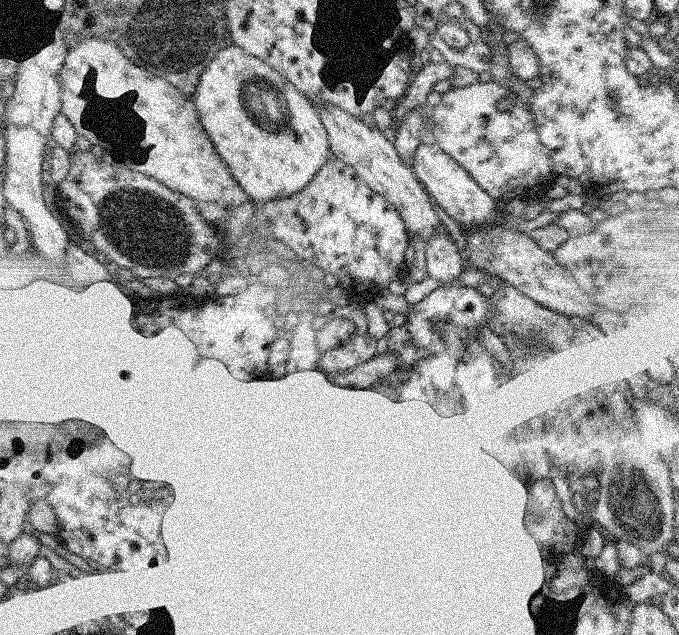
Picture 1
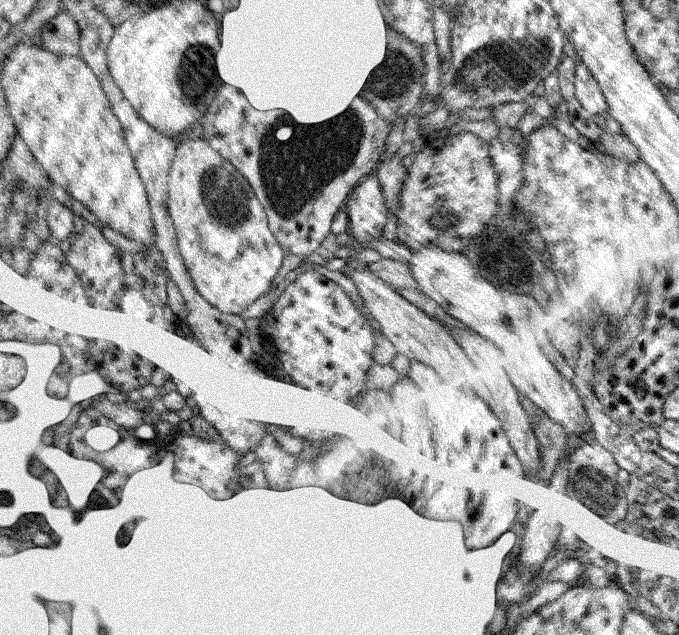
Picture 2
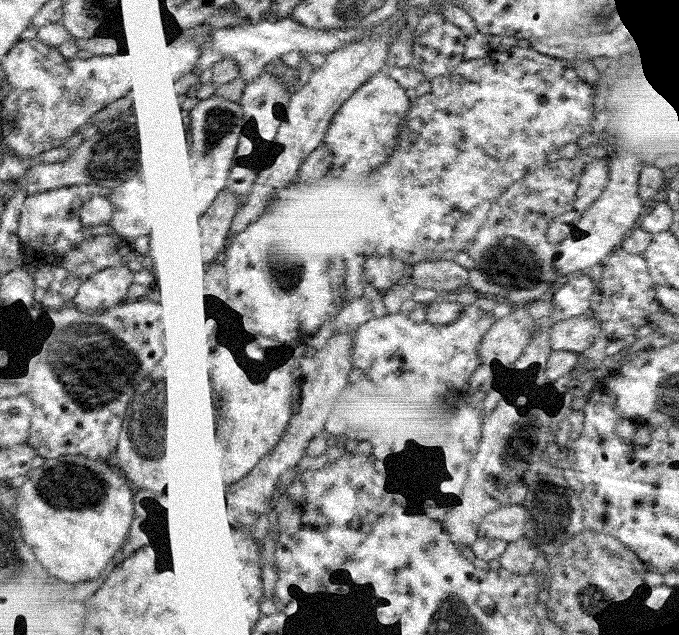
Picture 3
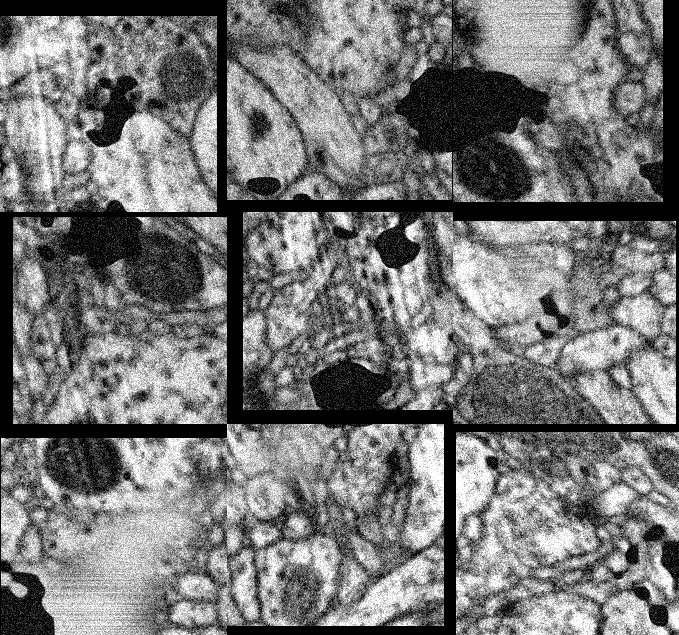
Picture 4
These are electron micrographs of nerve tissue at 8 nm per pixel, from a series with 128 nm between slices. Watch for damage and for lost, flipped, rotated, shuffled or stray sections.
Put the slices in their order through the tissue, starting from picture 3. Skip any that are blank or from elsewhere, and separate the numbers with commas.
3, 2, 1, 4

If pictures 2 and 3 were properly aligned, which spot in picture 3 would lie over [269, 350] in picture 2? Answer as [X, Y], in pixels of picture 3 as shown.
[307, 334]

